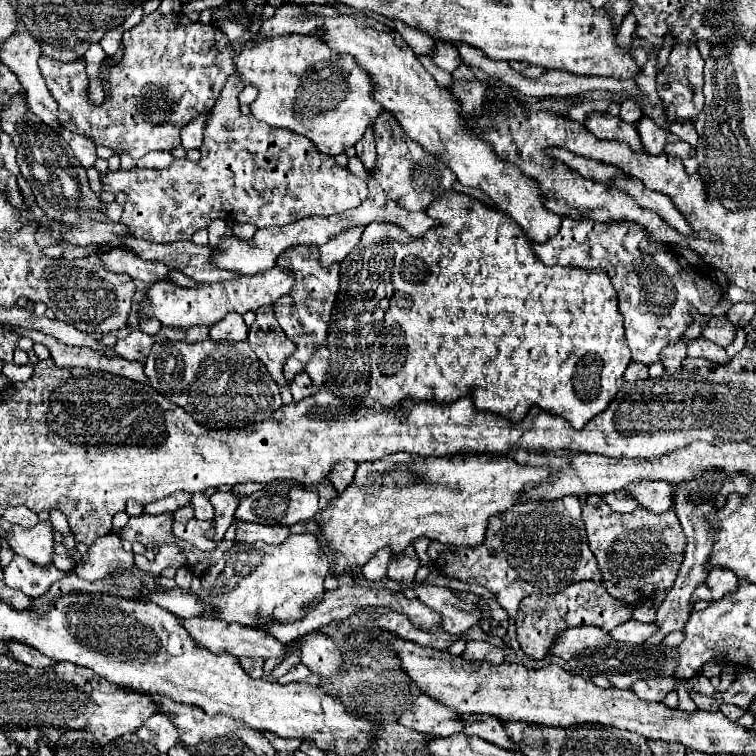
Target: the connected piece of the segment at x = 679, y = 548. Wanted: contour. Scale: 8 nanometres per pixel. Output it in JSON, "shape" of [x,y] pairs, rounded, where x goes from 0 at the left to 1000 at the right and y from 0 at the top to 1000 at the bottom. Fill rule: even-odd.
{"shape":[[[778,659],[770,667],[770,690],[775,696],[778,722],[796,757],[796,772],[810,791],[831,802],[844,802],[892,775],[907,725],[907,717],[894,717],[892,675],[865,680],[844,672],[833,680],[820,680],[796,659]]]}

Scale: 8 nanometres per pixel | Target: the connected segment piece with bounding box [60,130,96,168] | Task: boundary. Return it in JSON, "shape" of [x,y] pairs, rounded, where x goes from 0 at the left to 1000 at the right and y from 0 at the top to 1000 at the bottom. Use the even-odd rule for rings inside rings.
{"shape":[[[79,172],[87,190],[95,196],[98,206],[103,209],[108,222],[122,222],[127,212],[127,190],[119,188],[119,183],[108,183],[106,177],[98,177],[93,172]]]}

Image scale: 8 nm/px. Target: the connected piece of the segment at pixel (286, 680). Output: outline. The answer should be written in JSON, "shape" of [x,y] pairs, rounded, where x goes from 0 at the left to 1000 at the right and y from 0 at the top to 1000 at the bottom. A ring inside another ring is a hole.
{"shape":[[[392,878],[389,884],[384,884],[384,889],[378,889],[373,897],[368,897],[370,905],[384,905],[384,902],[394,902],[394,899],[405,899],[405,894],[410,892],[410,886],[405,886],[405,881]]]}

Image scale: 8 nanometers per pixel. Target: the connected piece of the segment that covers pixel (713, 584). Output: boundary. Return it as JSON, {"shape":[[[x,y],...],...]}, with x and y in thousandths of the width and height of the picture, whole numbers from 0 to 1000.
{"shape":[[[942,754],[934,765],[934,775],[942,780],[942,796],[971,786],[976,780],[976,765],[966,754]]]}

